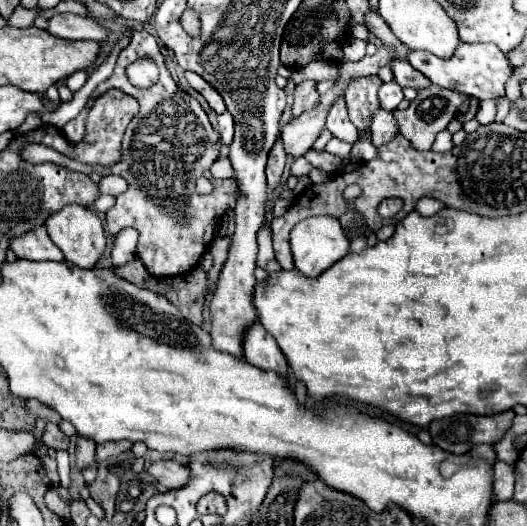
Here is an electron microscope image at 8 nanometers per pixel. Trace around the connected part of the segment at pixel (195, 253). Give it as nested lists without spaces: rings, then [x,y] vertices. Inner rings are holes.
[[[139,30],[133,34],[129,46],[119,54],[113,74],[93,90],[83,112],[75,120],[65,124],[63,132],[69,142],[77,144],[79,140],[83,140],[85,118],[93,106],[93,100],[103,96],[111,88],[133,96],[141,106],[139,114],[131,120],[127,134],[123,136],[121,160],[117,164],[113,166],[83,164],[79,160],[59,156],[59,152],[41,144],[29,144],[27,148],[23,148],[23,158],[31,164],[53,162],[83,174],[91,174],[93,170],[99,170],[103,176],[119,174],[121,178],[125,178],[129,184],[127,192],[117,196],[117,206],[113,206],[107,212],[109,234],[117,236],[119,230],[123,228],[135,228],[139,232],[137,258],[143,262],[149,274],[157,278],[187,274],[189,270],[193,270],[193,266],[199,264],[201,256],[207,252],[207,240],[211,244],[221,216],[227,210],[233,210],[235,206],[235,180],[215,180],[209,170],[211,164],[219,158],[219,150],[221,150],[219,134],[209,124],[209,118],[201,108],[201,104],[173,82],[171,74],[165,68],[157,40],[149,32]],[[139,58],[149,58],[159,66],[157,84],[149,88],[137,88],[127,80],[125,68]],[[197,178],[211,180],[213,194],[201,196],[195,190]]]

